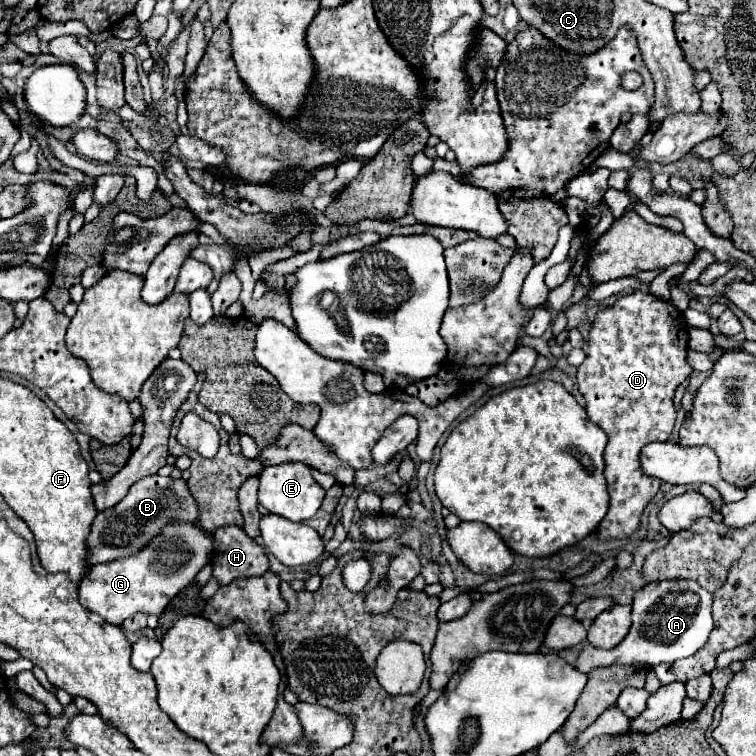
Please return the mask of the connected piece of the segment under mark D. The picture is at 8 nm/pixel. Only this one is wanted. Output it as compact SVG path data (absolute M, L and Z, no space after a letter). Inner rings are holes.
M634 290L632 294L622 296L614 306L598 312L596 320L592 322L588 356L578 366L578 388L586 398L588 418L608 434L608 444L604 450L604 478L610 494L610 508L594 530L600 542L630 538L634 532L638 532L642 510L660 490L660 480L644 474L638 454L646 444L664 442L672 434L676 422L676 408L672 404L674 390L692 374L692 368L686 362L686 330L688 326L684 322L684 316L676 306L656 298L652 292L642 290Z

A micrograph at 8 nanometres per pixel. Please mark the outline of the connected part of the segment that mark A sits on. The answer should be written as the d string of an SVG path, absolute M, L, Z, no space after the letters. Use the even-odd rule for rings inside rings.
M666 580L636 590L632 602L632 628L628 636L612 650L586 646L576 662L576 668L588 674L596 666L610 664L646 664L676 662L692 656L706 644L712 630L712 594L694 580Z

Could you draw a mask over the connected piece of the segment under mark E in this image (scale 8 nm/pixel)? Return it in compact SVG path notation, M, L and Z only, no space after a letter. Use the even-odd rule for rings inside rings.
M292 462L284 466L264 466L260 472L260 490L258 490L258 502L274 514L280 514L292 522L302 522L306 518L312 518L314 512L320 508L324 500L324 488L312 478L310 468Z

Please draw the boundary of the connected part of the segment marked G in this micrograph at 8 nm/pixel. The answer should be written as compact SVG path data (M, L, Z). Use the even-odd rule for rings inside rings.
M170 524L164 528L164 538L152 540L142 552L130 558L92 566L78 586L80 604L116 626L122 626L122 622L136 612L162 614L166 604L182 588L194 582L194 576L210 560L210 552L212 540L206 538L206 534L196 524Z

